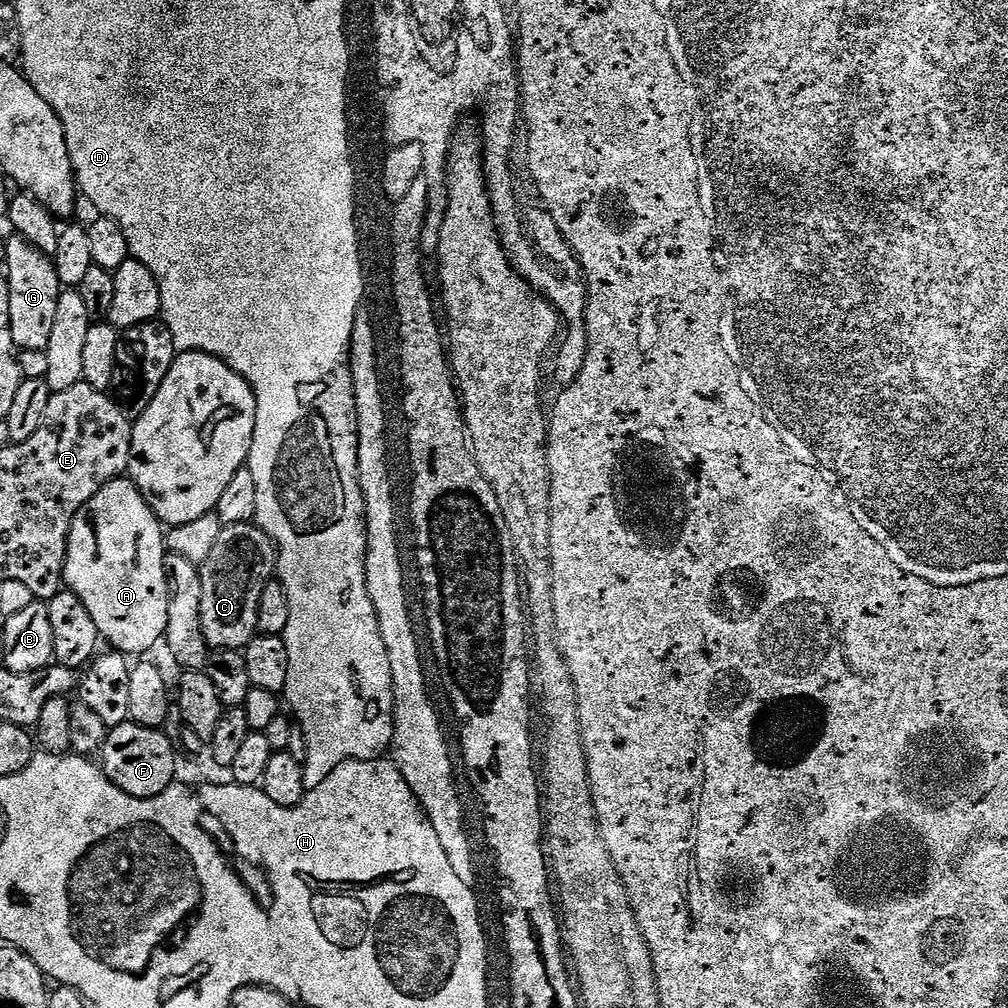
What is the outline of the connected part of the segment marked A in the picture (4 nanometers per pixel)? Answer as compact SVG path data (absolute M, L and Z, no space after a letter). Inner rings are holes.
M131 479L112 480L106 486L102 486L102 490L98 490L98 494L94 498L90 498L90 502L86 502L86 506L82 506L82 510L74 518L72 529L68 535L68 556L64 559L64 583L67 591L72 592L78 598L82 598L83 604L86 605L86 610L90 610L90 618L94 618L94 626L98 626L101 637L107 643L109 640L112 643L109 645L115 651L123 652L132 657L138 655L139 652L150 651L156 643L159 645L163 641L166 622L168 621L169 597L168 569L166 567L166 528L152 512L152 508L146 502L146 498L136 489L136 485L132 483Z

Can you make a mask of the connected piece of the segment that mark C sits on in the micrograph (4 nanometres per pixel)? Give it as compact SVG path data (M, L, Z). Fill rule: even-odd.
M255 523L226 525L210 558L199 565L202 578L202 634L209 649L240 652L258 635L258 602L278 572L275 544Z

